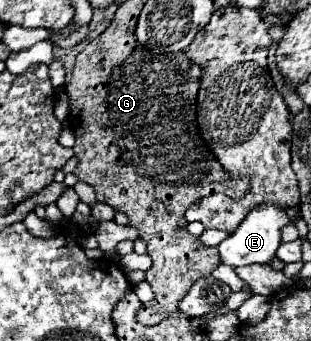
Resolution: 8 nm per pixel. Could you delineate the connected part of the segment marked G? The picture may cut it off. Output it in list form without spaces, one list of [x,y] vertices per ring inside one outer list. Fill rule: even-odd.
[[[114,17],[110,27],[88,43],[88,47],[76,57],[72,79],[66,85],[70,101],[68,123],[76,133],[74,153],[78,157],[78,165],[74,175],[94,187],[100,203],[110,205],[114,211],[120,211],[130,219],[130,225],[138,229],[140,239],[148,245],[148,255],[152,257],[146,281],[154,291],[154,299],[138,311],[138,321],[142,325],[156,325],[166,319],[170,311],[178,309],[178,301],[190,291],[190,285],[194,285],[200,277],[212,275],[212,271],[220,265],[218,247],[208,247],[186,231],[186,209],[214,191],[222,191],[232,199],[242,199],[250,191],[250,179],[230,175],[214,157],[208,143],[200,137],[196,121],[200,79],[202,67],[188,59],[184,51],[146,53],[146,49],[142,49],[138,39],[130,37],[130,33],[122,33],[122,37],[118,37],[118,17]]]

